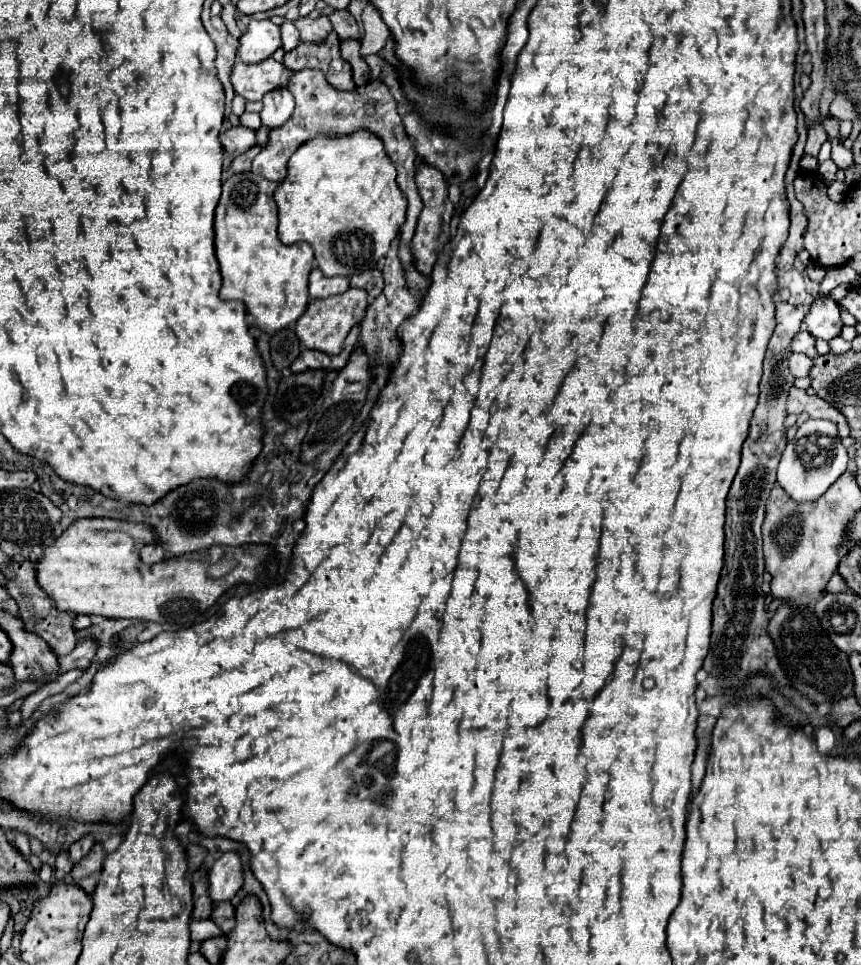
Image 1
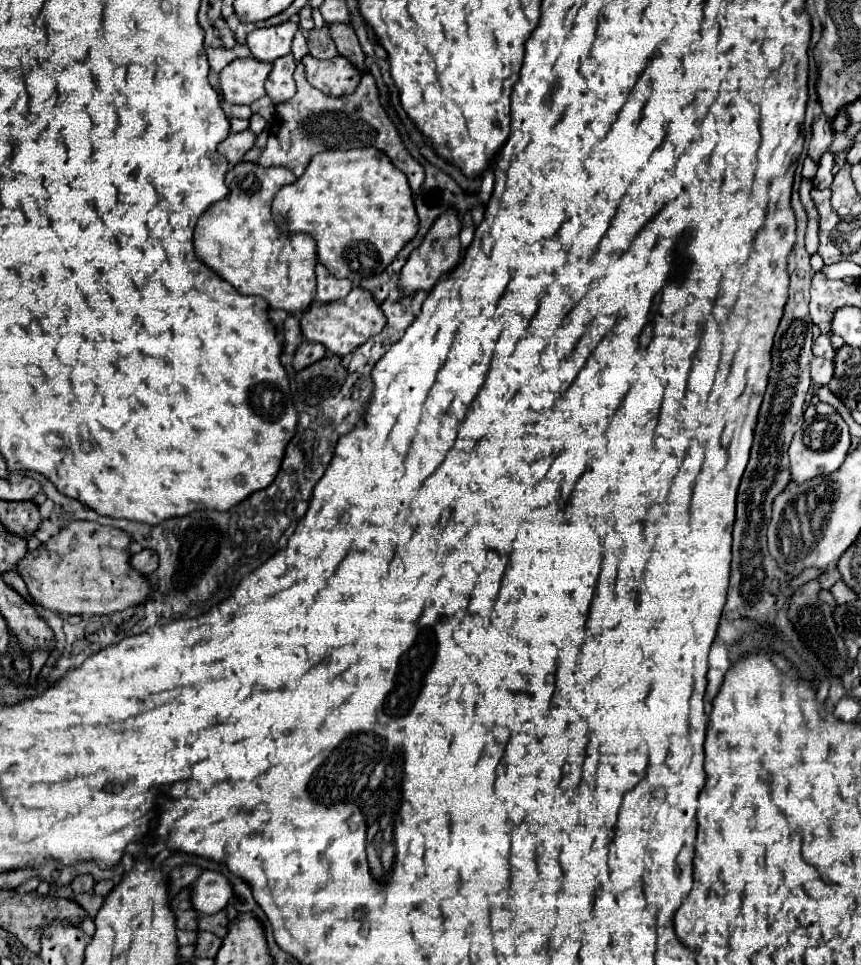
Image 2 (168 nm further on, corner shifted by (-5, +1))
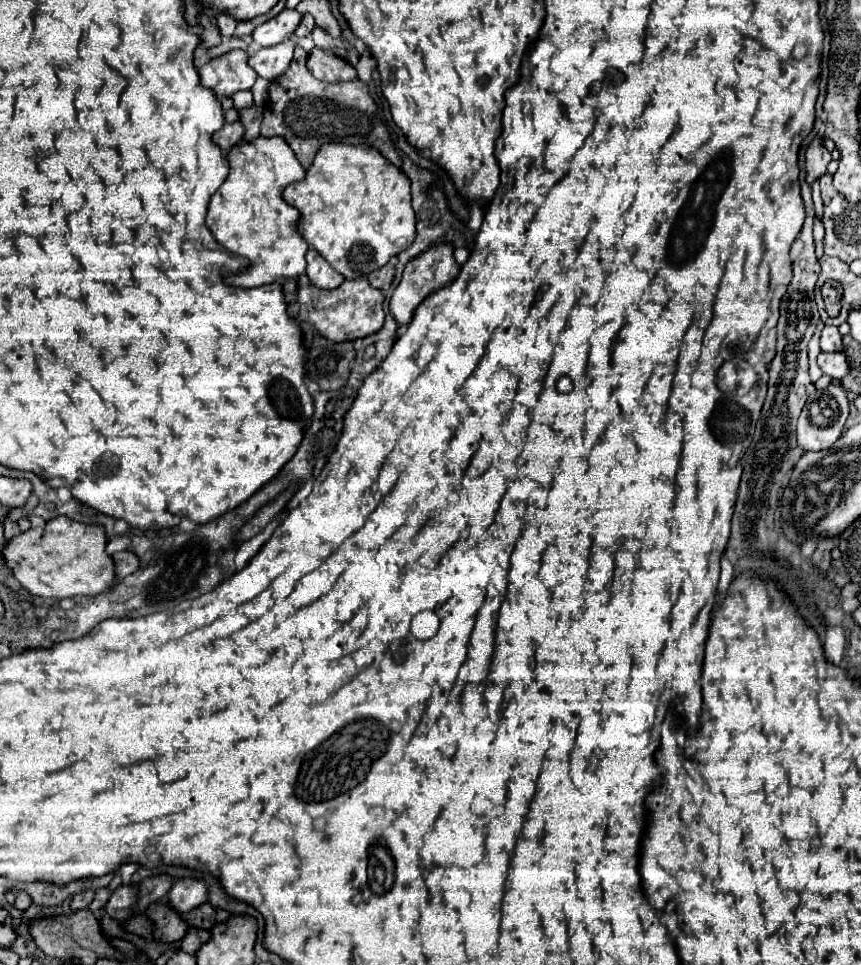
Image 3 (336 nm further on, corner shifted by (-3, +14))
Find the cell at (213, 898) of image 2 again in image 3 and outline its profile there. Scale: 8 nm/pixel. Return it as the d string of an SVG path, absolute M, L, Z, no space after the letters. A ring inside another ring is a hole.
M180 878L174 882L172 890L168 892L170 906L180 914L198 908L200 904L208 902L208 884L202 878Z

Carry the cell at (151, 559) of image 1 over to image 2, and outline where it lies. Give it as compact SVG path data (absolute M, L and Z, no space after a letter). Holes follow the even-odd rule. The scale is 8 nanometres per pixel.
M142 549L134 557L130 557L130 565L136 571L140 571L142 575L150 575L156 569L156 565L158 565L158 557L156 557L156 553L152 553L148 549Z

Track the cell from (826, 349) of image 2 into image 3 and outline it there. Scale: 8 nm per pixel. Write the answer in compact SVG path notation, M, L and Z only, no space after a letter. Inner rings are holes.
M824 326L820 334L820 348L826 352L840 352L842 350L842 336L836 326Z

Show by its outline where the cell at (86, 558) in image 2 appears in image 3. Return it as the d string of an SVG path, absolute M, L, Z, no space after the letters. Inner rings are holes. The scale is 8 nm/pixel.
M68 516L48 520L44 528L30 528L14 536L4 548L6 566L14 578L32 594L40 598L74 598L100 596L116 584L114 560L106 552L106 532L100 524L76 522Z

